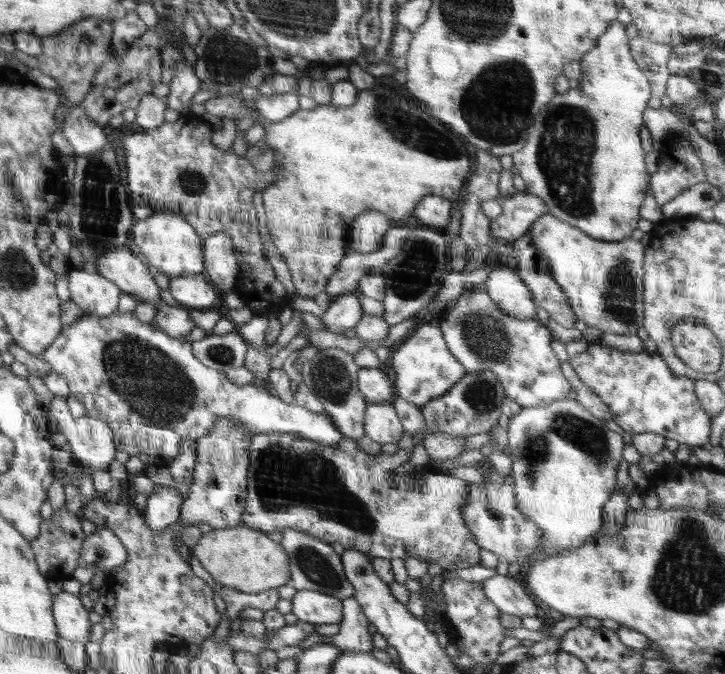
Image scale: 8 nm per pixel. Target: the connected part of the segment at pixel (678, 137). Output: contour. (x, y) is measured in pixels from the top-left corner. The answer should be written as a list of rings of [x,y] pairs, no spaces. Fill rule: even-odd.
[[[680,133],[665,138],[658,158],[658,170],[649,178],[649,192],[662,208],[669,200],[706,180],[704,165],[694,153],[690,141]]]

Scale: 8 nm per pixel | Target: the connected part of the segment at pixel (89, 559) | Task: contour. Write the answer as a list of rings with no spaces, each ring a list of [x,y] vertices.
[[[97,526],[95,533],[85,537],[78,568],[72,578],[82,585],[91,583],[98,571],[110,572],[128,560],[126,549],[106,526]]]

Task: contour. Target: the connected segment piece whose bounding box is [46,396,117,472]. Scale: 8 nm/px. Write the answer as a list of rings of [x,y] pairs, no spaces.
[[[55,396],[50,401],[48,417],[51,419],[51,429],[63,434],[68,441],[68,446],[74,454],[74,461],[84,466],[90,472],[109,472],[110,464],[115,460],[116,448],[112,429],[108,428],[103,420],[94,419],[84,415],[75,418],[72,416],[66,401],[66,396]]]

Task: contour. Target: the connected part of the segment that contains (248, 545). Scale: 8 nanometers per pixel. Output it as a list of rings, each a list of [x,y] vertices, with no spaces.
[[[246,525],[213,528],[202,534],[196,546],[190,548],[190,556],[193,555],[216,583],[240,592],[259,593],[290,584],[290,557],[284,547],[270,539],[267,533]]]

